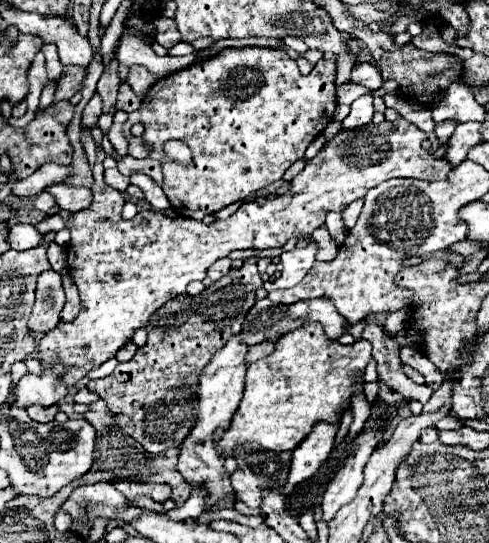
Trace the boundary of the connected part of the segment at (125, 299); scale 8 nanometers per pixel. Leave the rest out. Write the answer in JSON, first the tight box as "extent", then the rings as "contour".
{"extent":[16,119,452,407],"contour":[[[398,119],[394,123],[380,123],[380,125],[366,125],[370,129],[370,151],[354,151],[352,139],[356,131],[342,129],[334,139],[330,139],[318,153],[312,157],[306,167],[292,179],[290,191],[284,197],[268,199],[266,203],[244,203],[234,215],[230,215],[226,221],[216,221],[214,225],[206,225],[202,221],[192,221],[184,217],[170,219],[162,211],[140,211],[134,219],[126,221],[122,219],[122,207],[125,199],[121,192],[104,183],[104,167],[102,159],[106,157],[104,151],[98,151],[98,161],[94,167],[94,185],[92,189],[92,205],[88,209],[82,209],[78,213],[72,213],[72,223],[68,223],[72,241],[66,247],[68,271],[82,299],[82,309],[80,315],[72,323],[60,323],[52,333],[46,333],[40,339],[38,351],[40,351],[40,361],[44,363],[41,375],[24,375],[20,383],[16,385],[16,403],[18,407],[28,407],[34,403],[40,403],[44,407],[58,405],[68,393],[68,389],[76,385],[87,373],[112,359],[124,345],[128,345],[134,337],[134,333],[142,327],[148,325],[150,317],[170,299],[186,293],[188,283],[192,281],[202,281],[206,277],[208,267],[222,259],[228,257],[236,249],[270,249],[270,247],[284,247],[288,239],[292,237],[310,237],[314,229],[322,227],[326,221],[328,211],[342,213],[352,201],[362,199],[368,189],[380,185],[382,181],[394,179],[394,177],[414,177],[414,179],[428,179],[428,181],[438,181],[444,179],[446,173],[452,169],[448,161],[444,159],[434,159],[432,153],[428,153],[422,147],[422,141],[426,135],[412,125],[406,119]]]}

